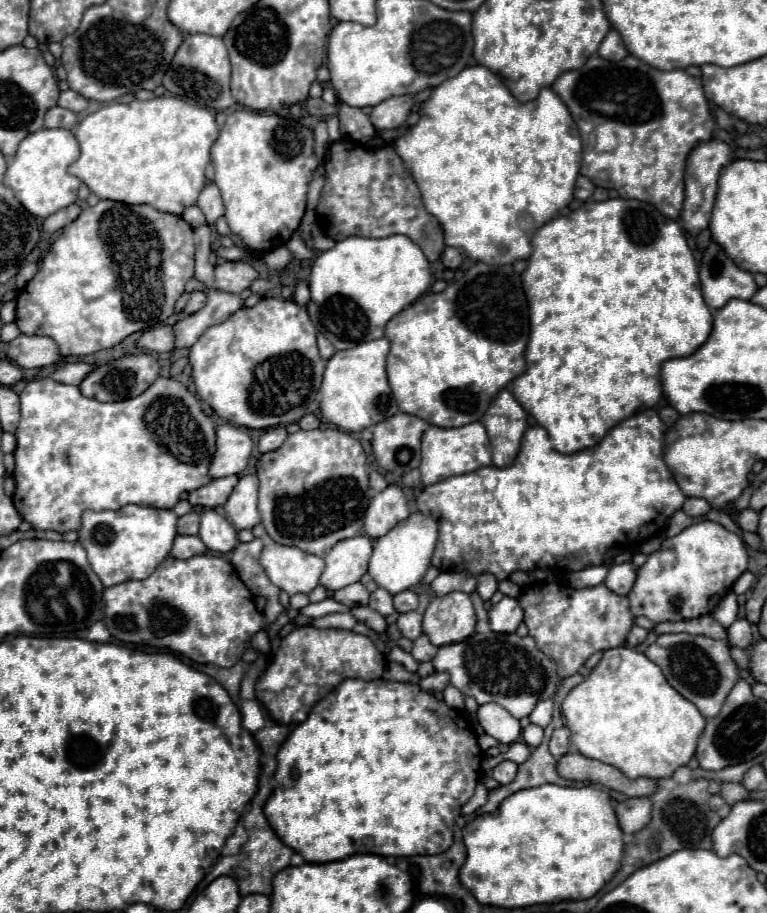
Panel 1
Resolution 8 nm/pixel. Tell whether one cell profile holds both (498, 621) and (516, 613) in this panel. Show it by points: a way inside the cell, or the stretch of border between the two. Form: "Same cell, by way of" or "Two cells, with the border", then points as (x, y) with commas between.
Same cell, by way of (510, 624)

